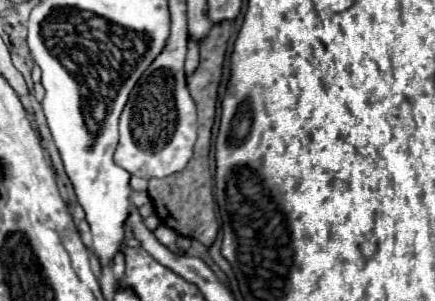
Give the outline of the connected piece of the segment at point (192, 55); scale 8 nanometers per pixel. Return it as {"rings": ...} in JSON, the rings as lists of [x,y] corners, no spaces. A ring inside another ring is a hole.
{"rings":[[[189,38],[187,42],[187,58],[185,58],[185,72],[193,72],[193,68],[197,68],[197,60],[199,60],[199,44]]]}

